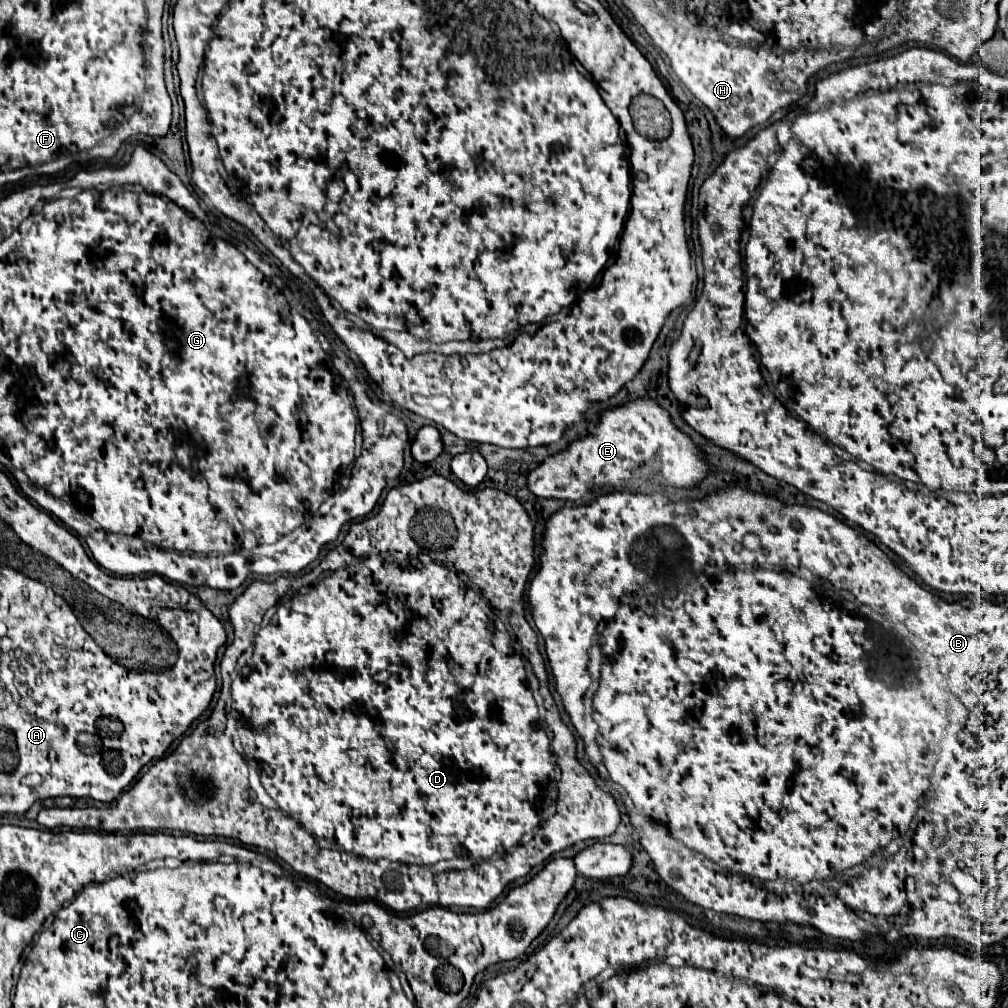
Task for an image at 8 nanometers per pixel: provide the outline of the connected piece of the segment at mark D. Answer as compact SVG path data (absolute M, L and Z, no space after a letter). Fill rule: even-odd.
M433 474L433 475L432 475L432 476L428 476L428 478L422 478L422 480L416 480L416 481L415 481L415 482L410 482L410 483L407 483L407 484L406 484L406 483L403 483L403 484L400 484L400 485L399 485L399 486L396 486L396 488L392 488L392 490L390 490L390 492L388 492L388 496L386 496L386 500L384 500L384 504L382 504L382 508L380 508L380 512L378 512L378 514L374 514L374 516L372 516L372 518L366 518L366 520L362 520L362 522L354 522L354 524L352 524L352 526L350 526L350 532L348 532L348 536L346 536L346 538L344 538L344 542L342 542L342 544L340 544L340 546L336 546L336 548L334 548L334 550L332 550L332 552L330 552L330 554L328 554L328 556L326 556L326 558L324 558L324 562L328 562L328 564L330 564L330 566L342 566L342 568L336 568L336 570L322 570L322 574L314 574L314 576L318 576L318 578L310 578L310 582L308 582L308 584L304 584L304 586L300 586L300 588L298 588L298 590L296 590L296 592L290 592L290 594L288 594L288 596L284 596L284 592L286 592L286 580L284 580L284 578L280 578L280 580L276 580L276 582L262 582L262 580L254 580L254 582L252 582L252 584L250 584L250 586L248 586L248 588L246 588L246 590L244 590L244 592L242 592L242 594L240 594L240 596L238 596L238 598L236 598L236 600L234 600L234 604L232 604L232 606L230 606L230 610L228 610L228 614L230 614L230 622L232 622L232 626L234 626L234 640L232 640L232 644L230 644L230 646L228 646L228 648L226 648L226 652L224 652L224 658L222 658L222 661L221 661L221 663L220 663L220 674L221 674L221 675L222 675L222 687L221 687L221 690L220 690L220 697L219 697L219 700L218 700L218 702L216 702L216 706L214 706L214 710L212 710L212 714L210 714L210 716L208 716L208 718L206 718L206 720L200 720L200 722L198 722L198 726L196 726L196 728L194 728L194 732L192 732L192 734L188 734L188 736L186 736L186 738L184 738L184 740L182 740L182 742L180 742L180 744L178 744L178 746L176 746L176 750L174 750L174 751L173 751L173 752L172 752L172 753L170 753L170 754L169 754L169 755L168 755L168 756L166 756L166 758L160 758L160 760L158 760L158 762L156 762L156 764L154 764L154 766L152 766L152 768L148 768L148 772L146 772L146 774L144 774L144 776L140 776L140 780L138 780L138 782L136 782L136 784L134 784L134 786L132 786L132 788L130 788L130 790L128 790L128 792L124 792L124 794L122 794L122 798L120 798L120 800L116 800L116 802L114 802L114 804L112 804L112 806L108 806L108 808L42 808L42 810L40 810L40 812L38 812L38 818L36 818L36 822L38 822L38 824L42 824L42 826L46 826L46 828L54 828L54 826L70 826L70 828L90 828L90 830L100 830L100 832L118 832L118 830L174 830L174 832L186 832L186 834L196 834L196 836L203 836L203 837L210 837L210 836L218 836L218 837L224 837L224 838L226 838L226 839L229 839L229 838L232 838L232 840L234 840L234 842L240 842L240 844L241 844L241 845L244 845L244 846L246 846L246 847L251 847L251 848L254 848L254 849L257 849L257 850L259 850L259 851L262 851L262 852L266 852L266 853L267 853L267 852L268 852L268 853L274 853L274 854L276 854L276 855L277 855L277 857L278 857L278 858L280 858L280 859L282 859L282 860L283 860L283 861L284 861L284 862L286 862L286 864L290 864L290 866L292 866L292 868L294 868L294 870L296 870L296 872L298 872L298 874L304 874L304 876L308 876L308 878L312 878L312 880L318 880L318 882L322 882L322 884L324 884L324 886L328 886L328 888L330 888L330 890L334 890L334 892L336 892L336 894L340 894L340 896L344 896L344 898L348 898L348 900L372 900L372 902L376 902L376 904L384 904L384 906L386 906L386 908L390 908L390 910L392 910L392 912L398 912L398 914L402 914L402 912L410 912L410 910L414 910L414 908L426 908L426 906L442 906L442 908L450 908L450 906L460 906L460 908L476 908L476 910L484 910L484 908L488 908L488 904L490 904L490 902L494 902L494 900L496 900L496 898L498 898L498 896L500 896L500 894L502 894L502 890L504 890L504 888L506 888L506 886L508 886L508 884L510 884L510 882L514 882L514 880L516 880L516 878L522 878L522 876L526 876L526 874L528 874L528 872L530 872L530 868L534 868L534 866L536 866L536 864L540 864L540 862L544 862L544 860L546 860L546 858L548 858L548 856L550 856L550 854L554 854L554 852L560 852L560 850L564 850L564 848L568 848L568 846L572 846L572 844L575 844L575 843L576 843L576 842L578 842L578 841L585 841L585 840L598 840L598 838L608 838L608 836L612 836L612 834L614 834L614 832L616 832L616 828L618 828L618 824L620 824L620 820L622 820L622 814L620 814L620 808L618 808L618 804L616 804L616 800L614 800L614 796L612 796L612 794L610 794L610 792L608 792L608 790L604 790L604 788L600 788L600 786L598 786L598 784L596 784L596 780L594 780L594 776L592 776L592 774L590 774L590 770L588 770L588 768L586 768L586 766L584 766L584 764L582 764L582 762L580 762L580 760L578 760L578 756L576 756L576 738L574 738L574 734L572 734L572 730L570 730L570 728L568 728L568 724L566 724L566 722L564 722L564 720L562 720L562 718L560 718L560 710L558 710L558 706L556 706L556 704L554 704L554 698L544 698L544 704L546 704L546 708L548 708L548 714L546 714L546 722L550 722L550 730L554 730L554 742L552 742L552 746L554 746L554 754L556 754L556 758L558 758L558 766L560 766L560 768L562 768L562 780L560 780L560 784L558 784L558 794L560 794L560 796L558 796L558 810L556 810L556 814L554 814L554 816L550 816L550 817L548 817L548 820L546 820L546 822L544 822L544 826L543 826L543 831L544 831L544 832L543 832L543 835L542 835L542 836L536 836L536 838L534 838L534 840L532 840L532 842L530 842L530 844L522 844L522 846L518 846L518 844L520 844L520 840L522 840L522 836L524 836L524 834L526 834L526 832L530 832L530 830L532 830L532 828L534 828L534 826L538 826L538 824L540 824L540 822L542 822L542 816L540 816L540 812L542 812L542 796L538 796L538 794L542 794L542 788L544 788L544 786L546 786L546 782L548 782L548 784L550 784L550 780L552 780L552 774L554 774L554 768L556 768L556 758L554 758L554 754L552 754L552 748L550 748L550 736L548 736L548 730L540 730L540 716L538 716L538 706L536 706L536 700L534 700L534 692L532 692L532 688L530 688L530 686L528 686L528 684L526 684L526 668L524 668L524 658L522 658L522 654L526 654L526 658L530 658L530 664L532 664L532 666L534 666L534 674L536 674L536 676L538 676L538 680L540 680L540 686L548 686L548 674L546 674L546 666L544 666L544 658L542 658L542 654L540 654L540 652L538 652L538 636L536 636L536 632L534 632L534 630L532 630L532 628L530 628L530 624L528 624L528 622L526 622L526 614L524 614L524 588L526 588L526 580L528 580L528 576L530 576L530 572L532 572L532 568L534 568L534 562L536 562L536 558L534 558L534 524L532 524L532 520L530 520L530 516L528 516L528 512L526 512L526 510L524 510L524 506L522 506L522 504L520 504L520 502L518 502L518 500L516 500L516 496L512 496L512 494L506 494L506 492L502 492L502 490L498 490L498 488L474 488L474 490L464 490L464 488L460 488L460 486L456 486L456 484L454 484L454 482L452 482L452 480L448 480L448 478L444 478L444 476L438 476L438 474ZM272 606L274 606L274 608L276 608L276 612L274 612L274 616L272 616L272 618L270 618L270 620L268 620L268 624L266 624L266 626L262 626L262 628L260 628L260 630L258 630L258 632L256 632L256 638L254 638L254 626L256 626L256 624L260 624L260 622L262 622L262 620L264 620L264 616L266 616L266 614L270 614L270 612L272 612ZM500 612L502 612L502 616L506 616L506 620L508 620L508 624L510 624L510 626L512 626L512 630L514 630L514 636L516 636L516 638L514 638L514 636L512 636L512 634L510 634L510 632L508 632L508 628L506 628L506 624L504 624L504 622L502 622L502 618L500 618ZM516 640L518 640L518 642L520 642L520 646L522 646L522 654L520 654L520 652L518 652L518 650L516 650ZM184 780L204 780L204 786L205 786L205 787L206 787L206 789L207 789L207 790L208 790L208 791L209 791L209 793L210 793L210 798L208 798L208 794L206 794L206 797L205 797L205 798L203 798L203 799L201 799L201 800L199 800L199 801L196 801L196 802L195 802L195 801L192 801L192 800L190 800L190 798L188 798L188 796L184 796L184 794L182 794L182 788L180 788L180 784L182 784L182 782L184 782ZM508 850L510 850L510 854L508 854L508 856L506 856L506 858L500 858L500 860L492 860L492 862L480 862L480 864L476 864L476 866L472 866L472 868L468 868L468 870L448 870L448 872L440 872L440 874L432 874L432 870L430 870L430 868L426 868L426 866L430 866L430 864L436 864L436 862L440 862L440 860L452 860L452 858L458 858L458 856L468 856L468 858L470 858L470 860L488 860L488 858L490 858L490 856L492 856L492 854L504 854L504 852L508 852Z

